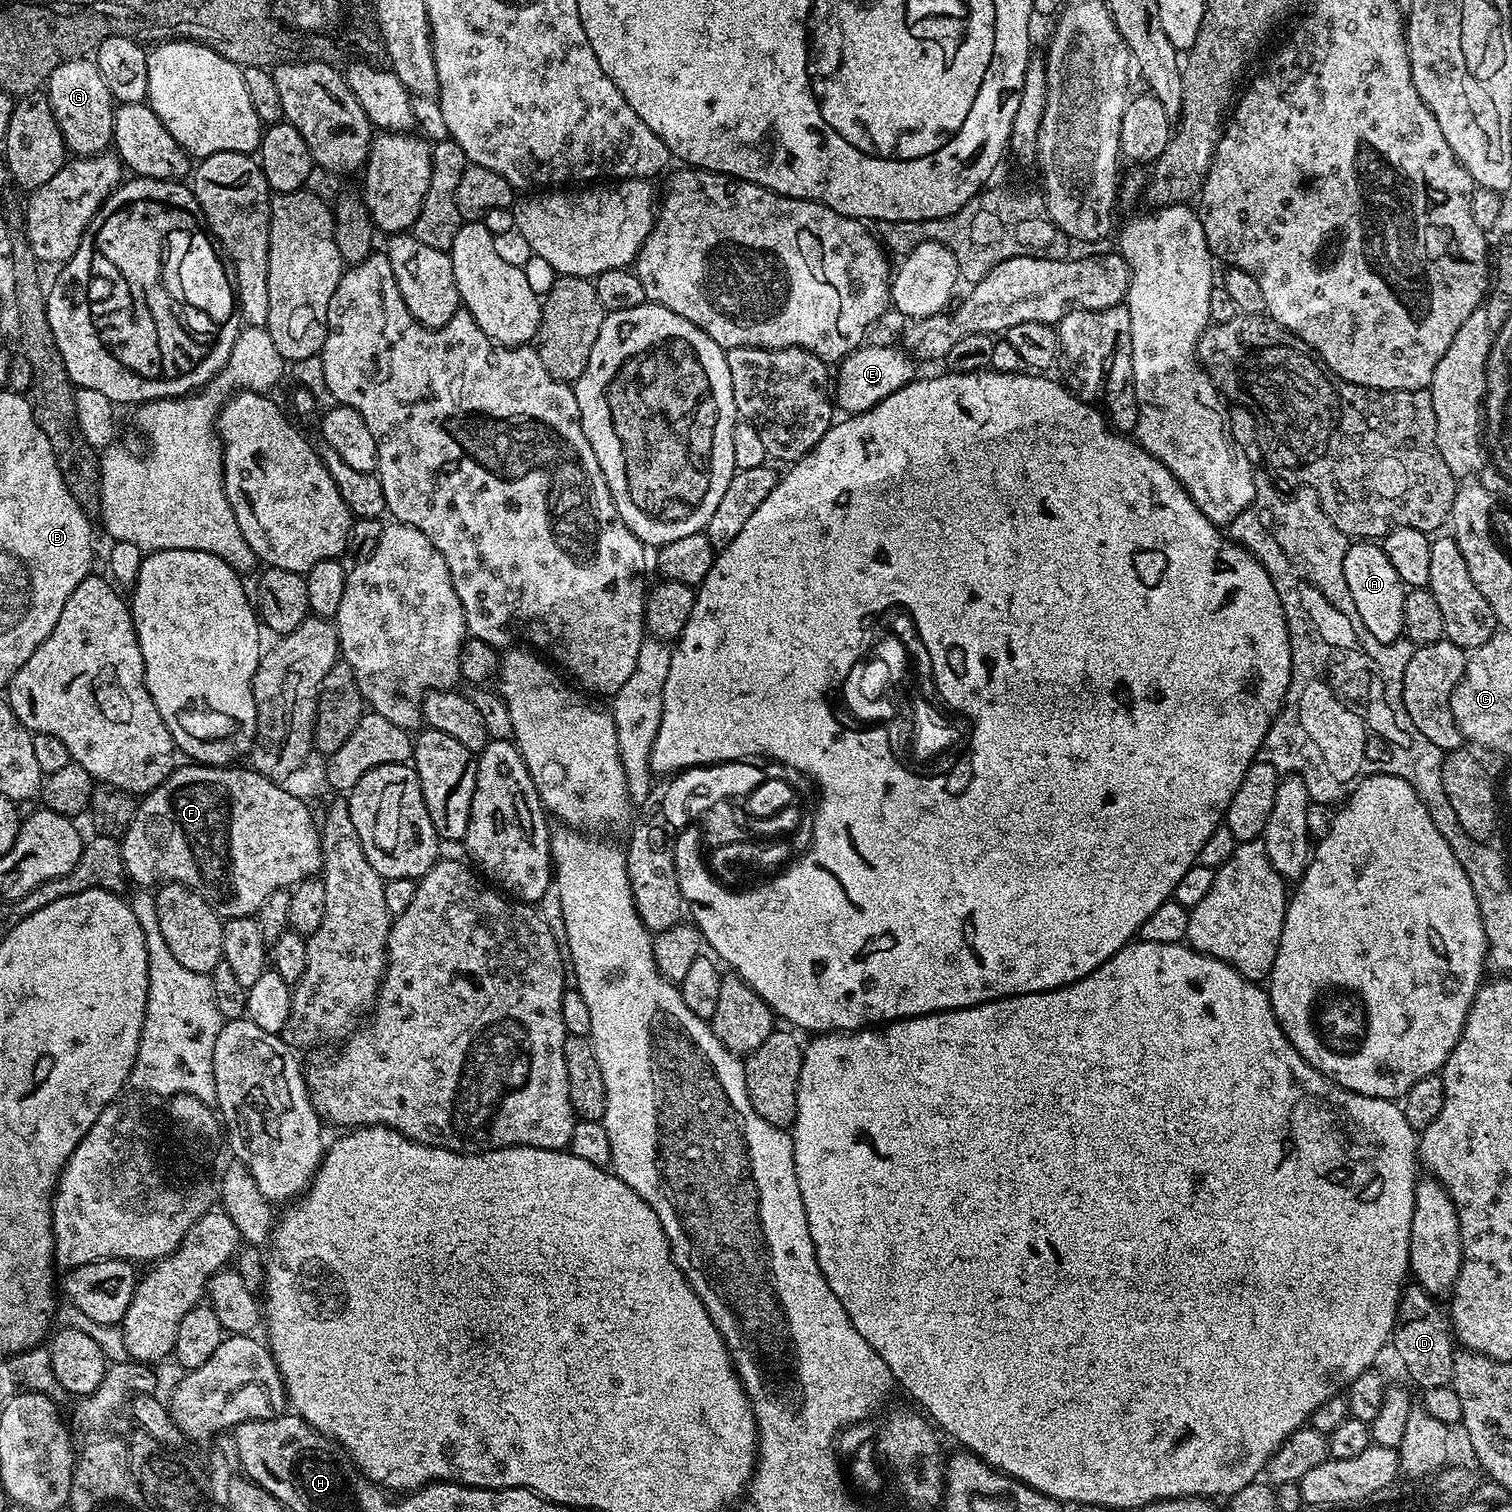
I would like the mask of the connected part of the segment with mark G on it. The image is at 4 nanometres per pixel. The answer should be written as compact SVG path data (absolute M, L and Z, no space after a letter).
M77 58L62 62L48 76L46 95L50 110L54 110L58 130L62 130L64 147L73 157L98 156L107 149L104 147L112 144L117 105L95 59Z

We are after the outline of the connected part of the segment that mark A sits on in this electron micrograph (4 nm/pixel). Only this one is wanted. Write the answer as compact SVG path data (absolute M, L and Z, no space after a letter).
M1352 542L1349 543L1344 559L1344 573L1346 574L1346 586L1350 586L1350 598L1354 598L1354 606L1370 634L1378 638L1378 642L1392 644L1401 639L1404 630L1404 593L1406 586L1398 578L1394 566L1390 566L1390 558L1386 558L1383 547L1376 542Z

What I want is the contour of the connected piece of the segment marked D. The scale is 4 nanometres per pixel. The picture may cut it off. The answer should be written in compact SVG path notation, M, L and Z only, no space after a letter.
M1415 1282L1405 1283L1398 1302L1396 1321L1392 1327L1390 1348L1396 1351L1398 1359L1404 1363L1404 1368L1412 1372L1412 1380L1420 1390L1434 1386L1449 1386L1452 1382L1454 1358L1456 1352L1454 1337L1450 1327L1449 1317L1439 1308L1437 1301Z

